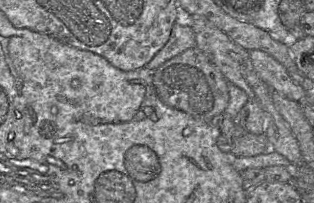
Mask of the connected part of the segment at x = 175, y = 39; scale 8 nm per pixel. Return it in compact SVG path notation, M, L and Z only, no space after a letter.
M175 23L167 43L144 66L155 71L160 65L195 45L195 34L191 26Z

